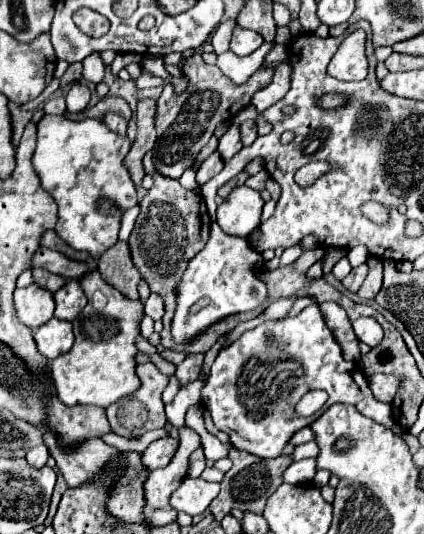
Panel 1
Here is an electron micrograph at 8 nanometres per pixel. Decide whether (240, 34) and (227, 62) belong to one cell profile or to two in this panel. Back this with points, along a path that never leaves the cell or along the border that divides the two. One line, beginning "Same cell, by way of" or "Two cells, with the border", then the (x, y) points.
Two cells, with the border (230, 49), (231, 52), (234, 52), (238, 56), (249, 56), (249, 54), (257, 50), (265, 41)

